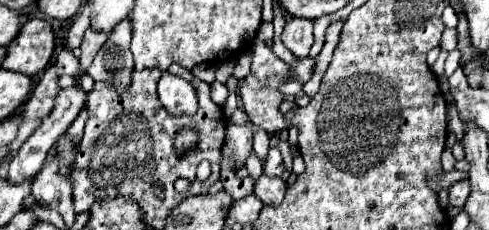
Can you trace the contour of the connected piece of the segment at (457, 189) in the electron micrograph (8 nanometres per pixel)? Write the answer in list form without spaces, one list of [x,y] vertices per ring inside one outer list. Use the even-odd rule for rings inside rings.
[[[460,180],[460,182],[456,182],[450,188],[450,202],[452,202],[452,206],[462,208],[466,204],[468,196],[470,196],[470,182],[468,180]]]

